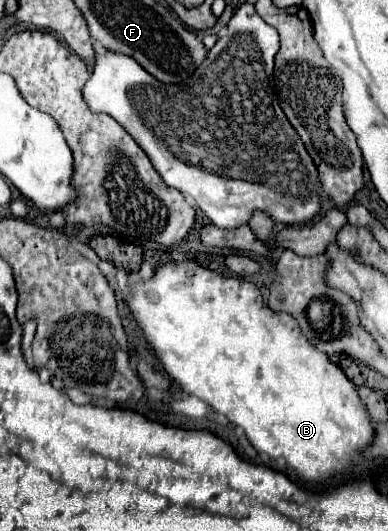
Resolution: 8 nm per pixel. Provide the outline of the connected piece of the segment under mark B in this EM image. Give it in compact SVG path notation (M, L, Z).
M191 260L185 262L167 262L161 264L155 270L155 276L149 280L141 280L131 284L129 288L129 298L127 298L129 310L135 316L139 328L143 330L147 342L151 344L151 348L155 350L155 356L159 358L163 370L167 376L171 376L183 392L193 394L197 398L201 398L203 402L207 402L217 414L223 414L231 424L241 426L245 430L247 440L253 444L253 448L257 452L265 452L269 458L285 458L287 464L299 474L299 478L303 478L305 482L325 482L329 480L329 476L337 476L337 478L345 478L345 474L351 472L353 468L353 454L359 452L359 448L363 448L363 444L367 444L367 440L371 440L371 418L367 416L367 412L363 412L363 402L357 396L357 390L353 386L353 382L347 380L347 376L343 374L343 370L339 366L335 366L329 356L325 352L319 352L299 330L297 322L293 316L285 314L285 312L275 312L271 310L265 302L263 296L259 292L259 288L253 282L247 282L241 278L225 278L223 274L203 268Z

